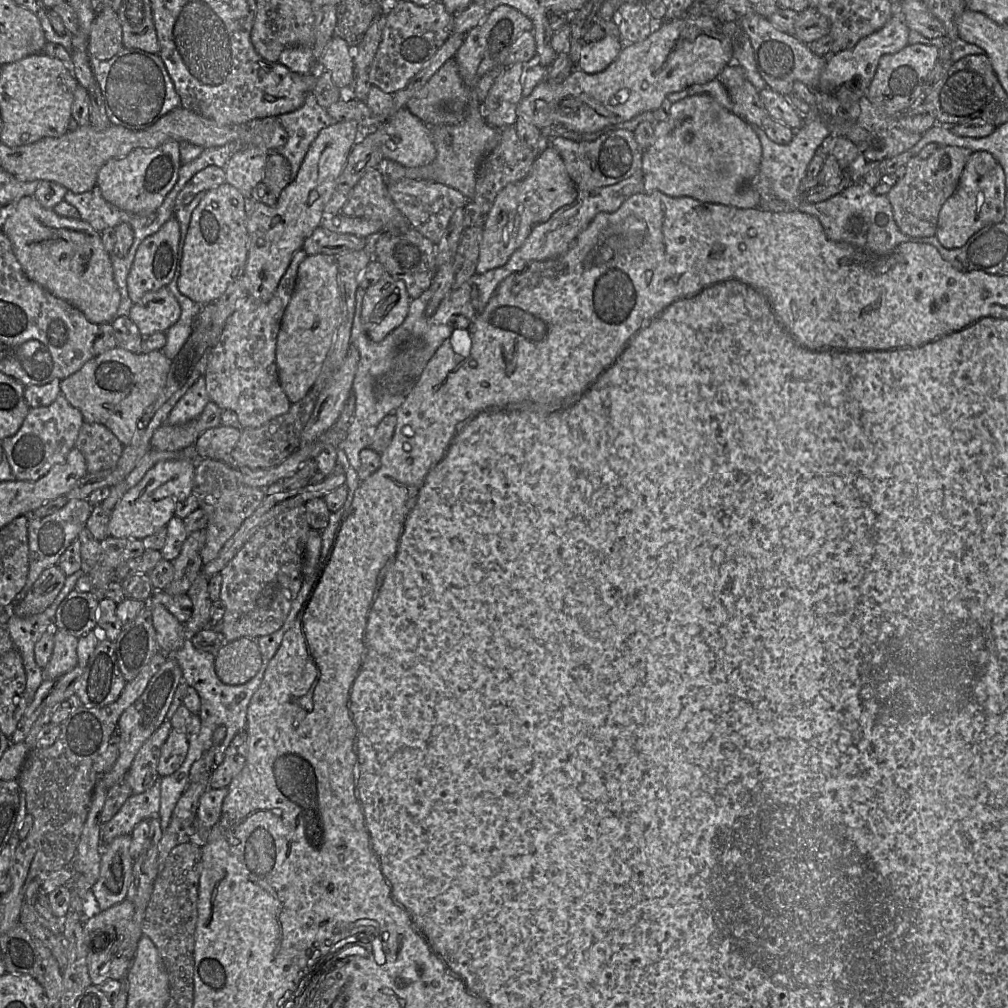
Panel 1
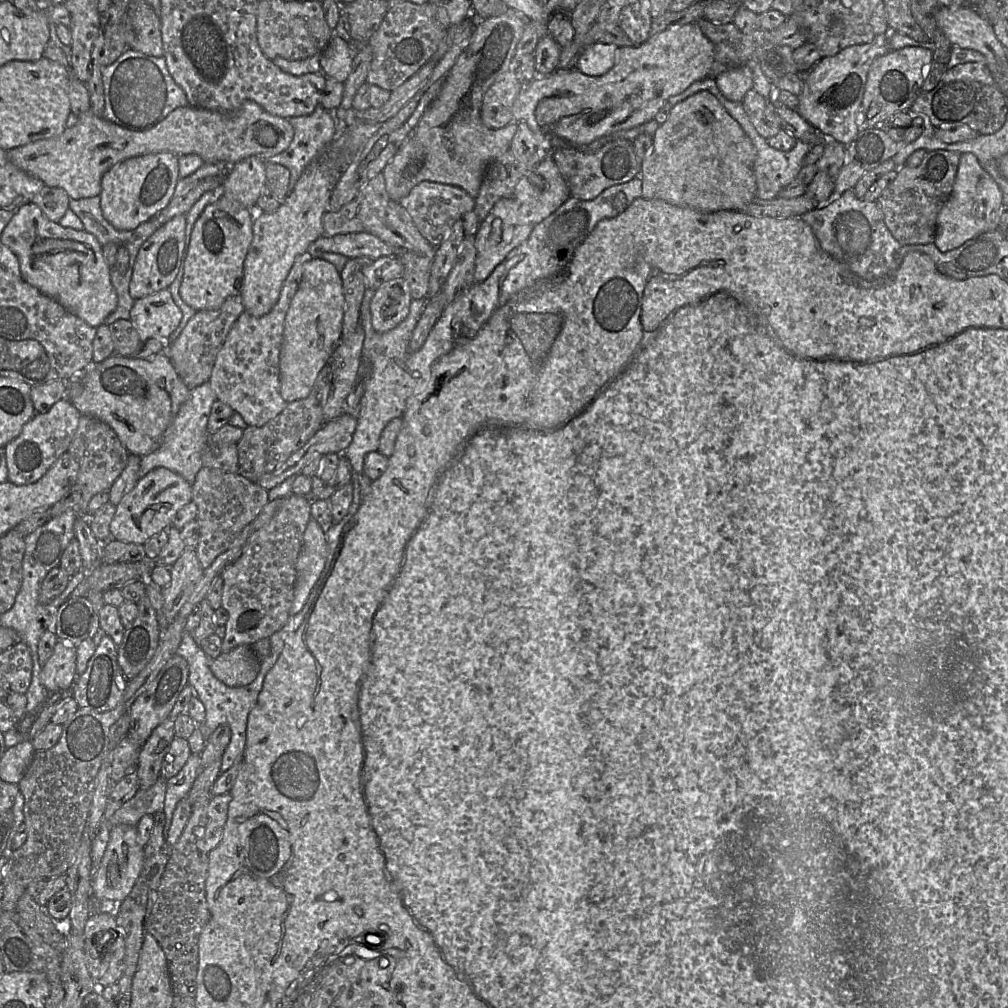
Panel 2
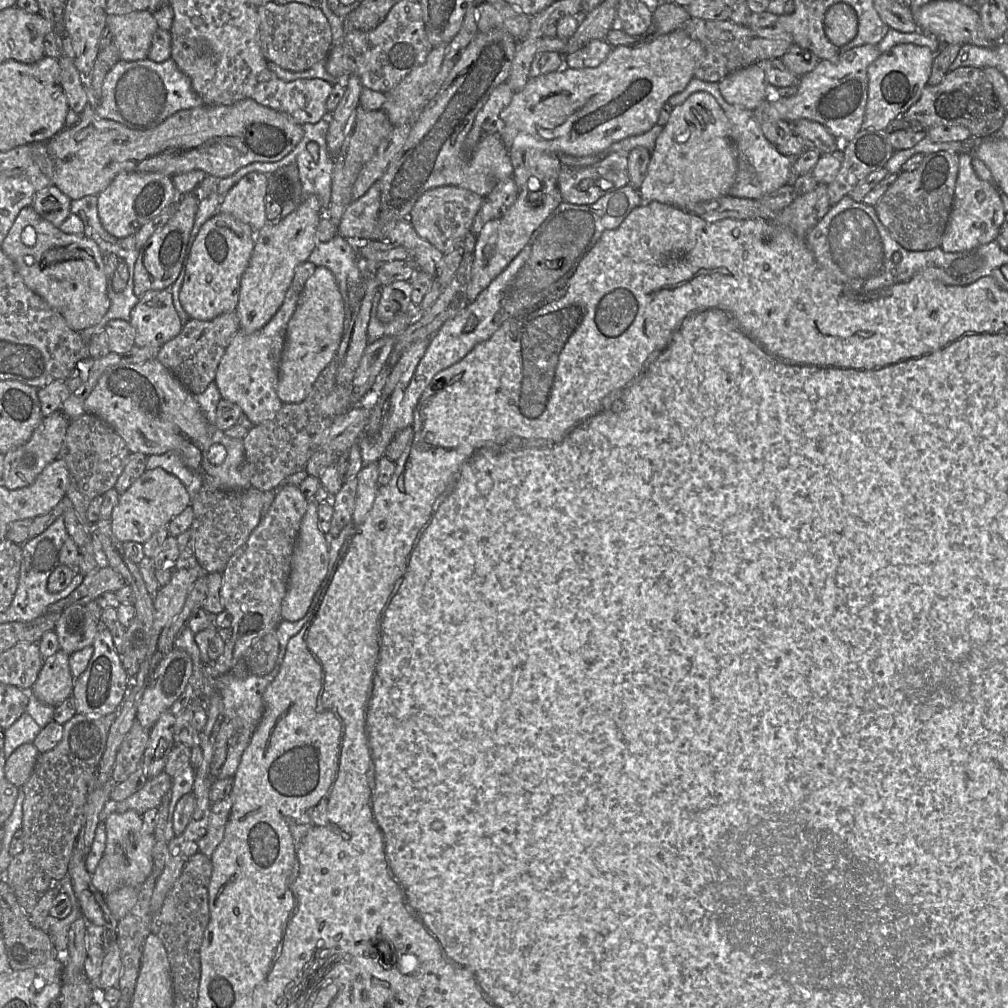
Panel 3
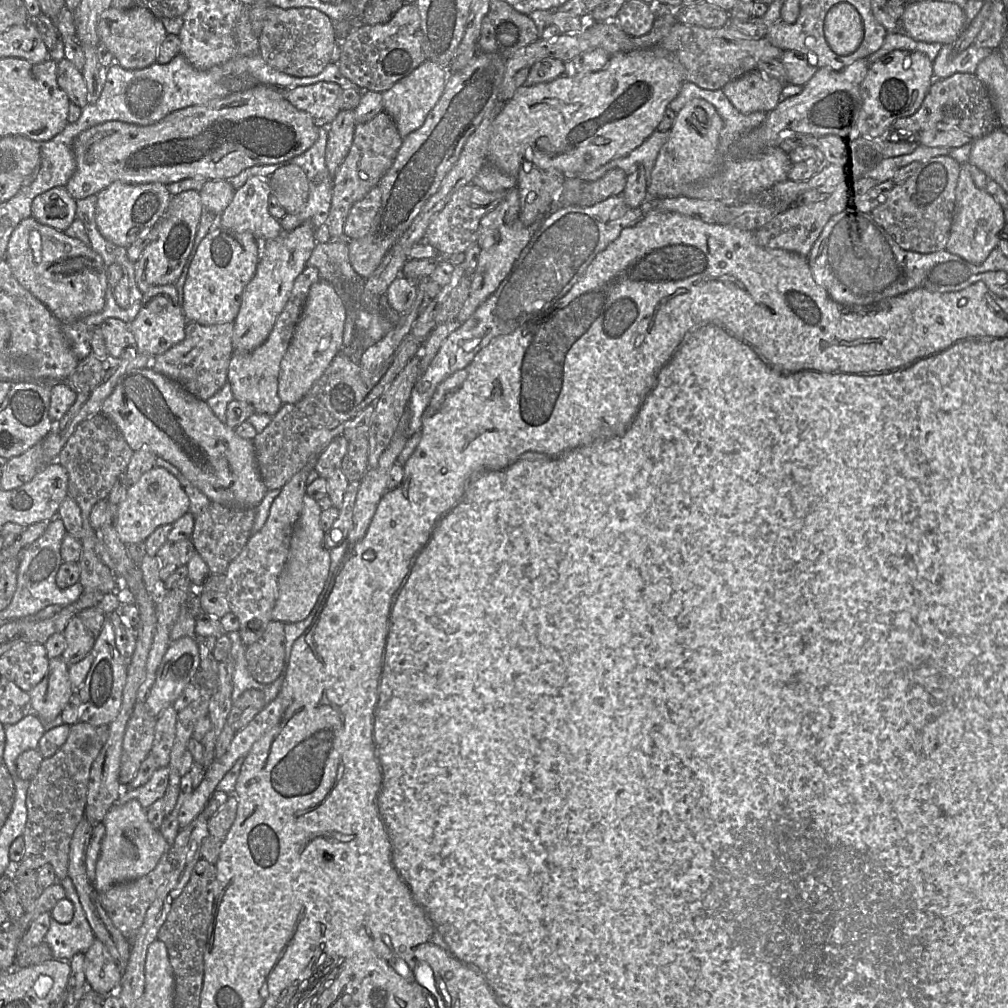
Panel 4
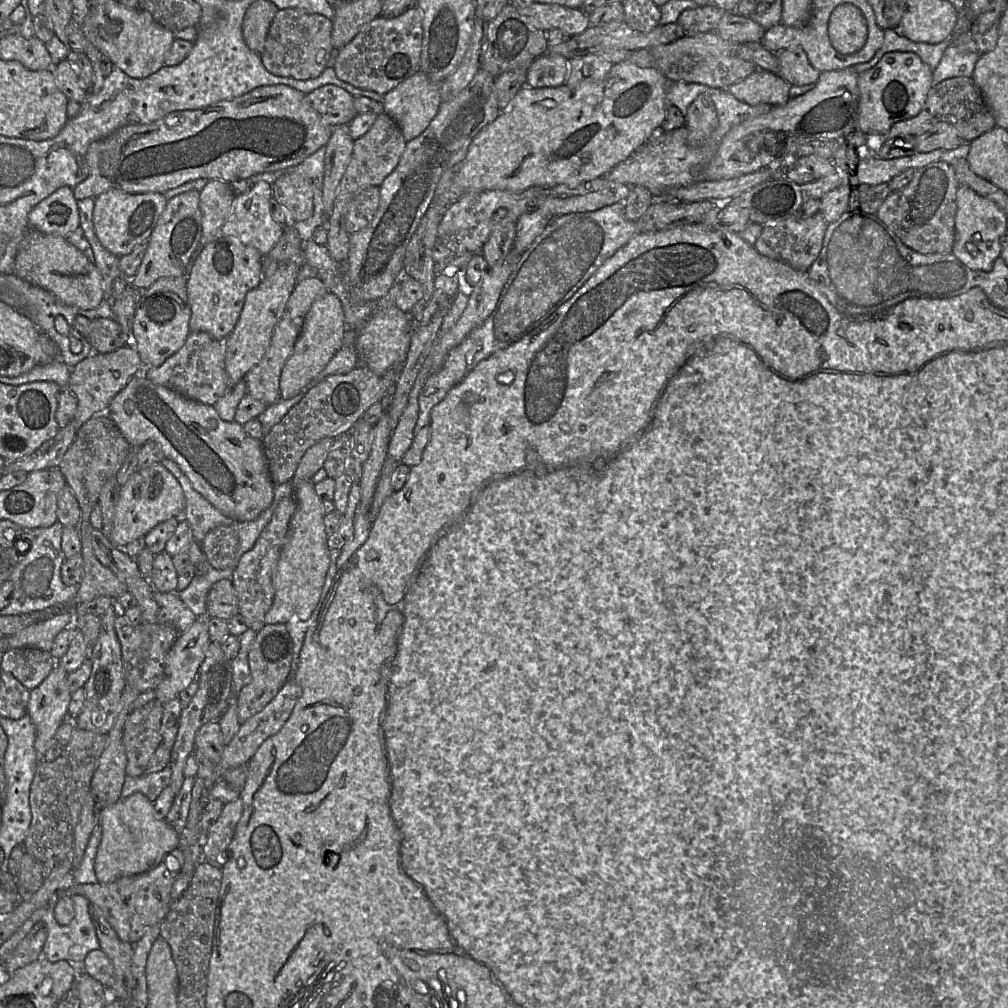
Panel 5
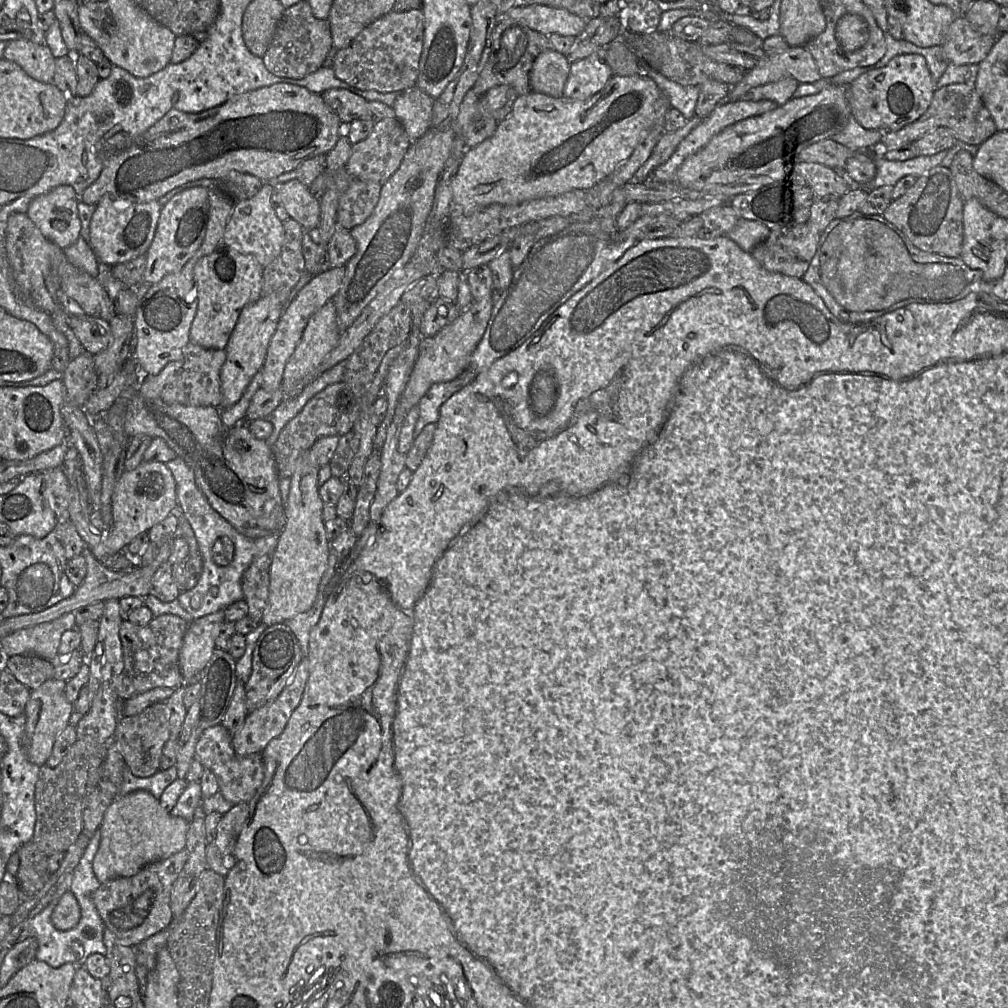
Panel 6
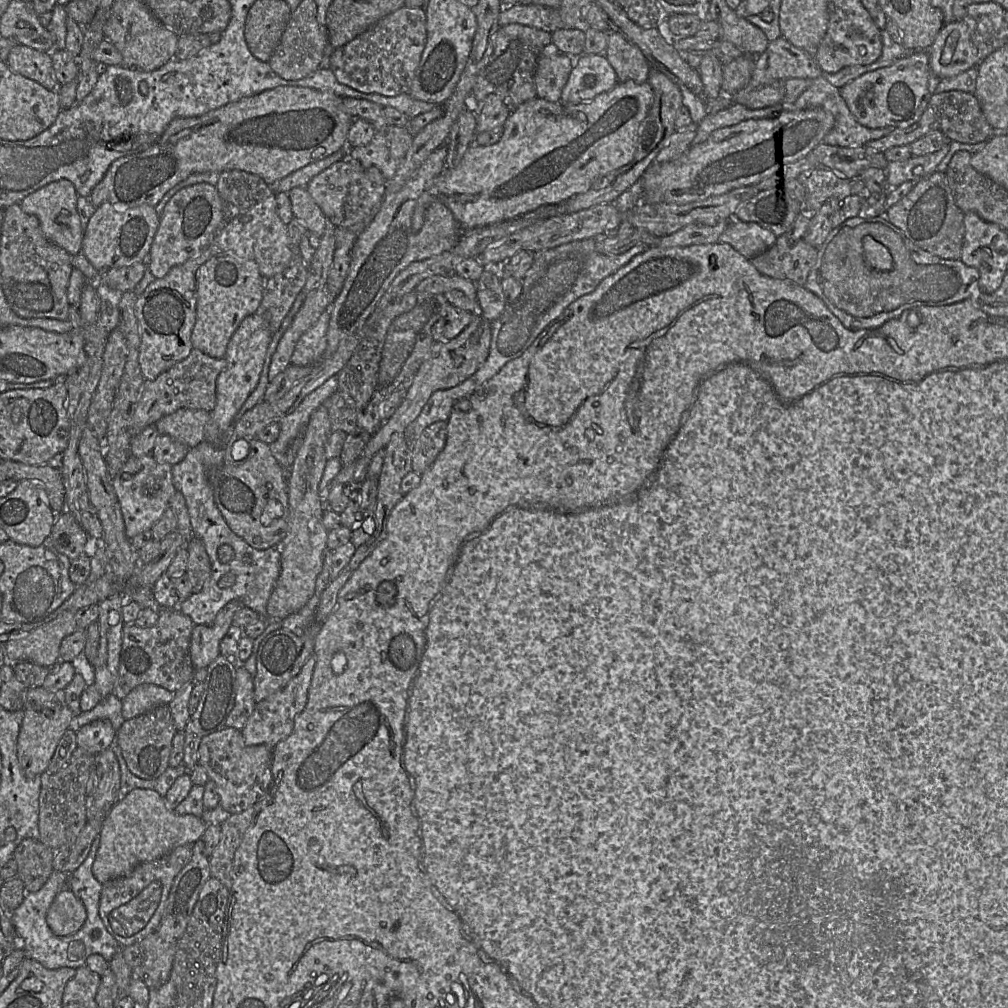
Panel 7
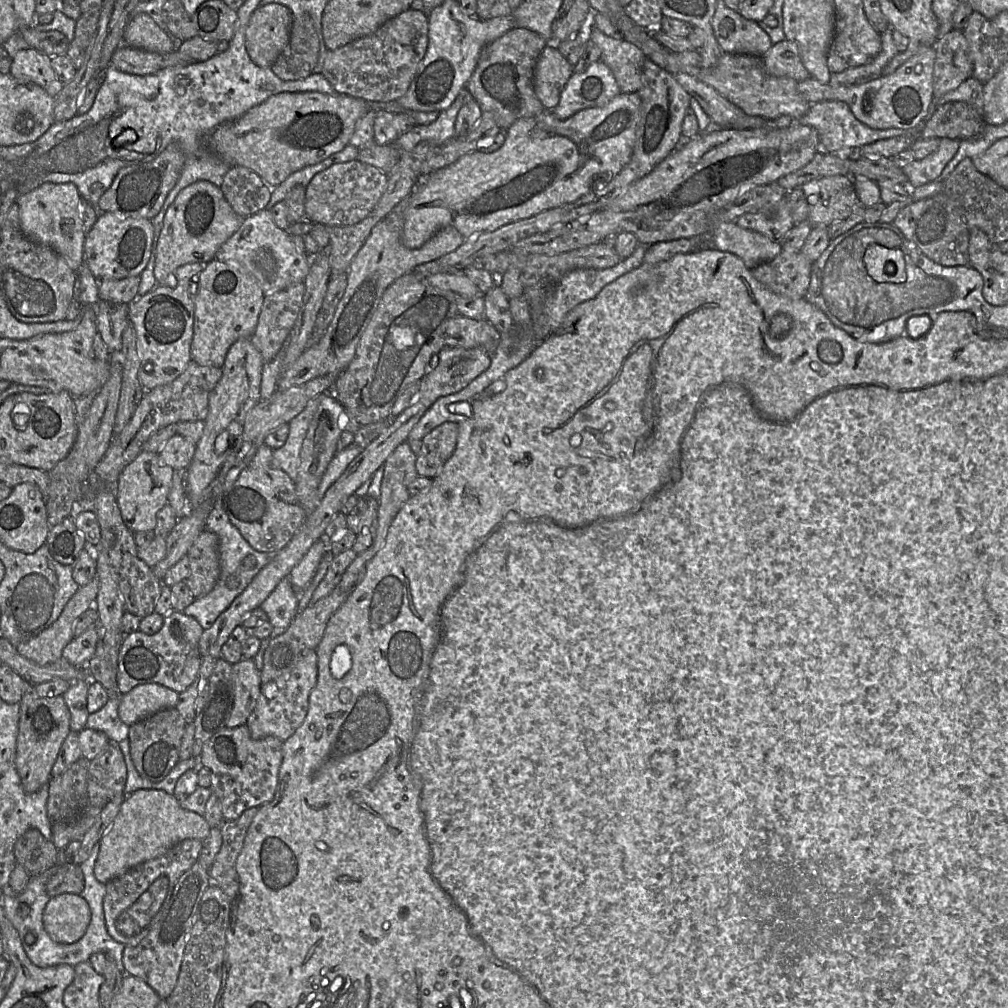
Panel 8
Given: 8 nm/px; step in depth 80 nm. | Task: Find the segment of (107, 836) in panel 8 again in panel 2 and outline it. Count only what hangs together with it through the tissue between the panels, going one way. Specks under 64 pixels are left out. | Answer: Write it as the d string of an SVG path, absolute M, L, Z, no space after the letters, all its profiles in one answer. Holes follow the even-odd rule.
M118 824L110 827L109 841L97 869L93 870L92 889L100 901L123 901L132 891L144 861L144 846L138 843L136 826Z

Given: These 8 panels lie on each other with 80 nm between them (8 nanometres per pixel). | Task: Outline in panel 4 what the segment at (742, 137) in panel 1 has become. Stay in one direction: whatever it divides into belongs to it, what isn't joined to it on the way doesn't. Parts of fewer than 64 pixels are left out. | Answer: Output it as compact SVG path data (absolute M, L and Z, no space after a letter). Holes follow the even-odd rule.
M694 98L679 112L671 127L670 136L661 147L647 185L649 199L680 196L680 188L706 177L714 165L723 120L716 108L702 98Z

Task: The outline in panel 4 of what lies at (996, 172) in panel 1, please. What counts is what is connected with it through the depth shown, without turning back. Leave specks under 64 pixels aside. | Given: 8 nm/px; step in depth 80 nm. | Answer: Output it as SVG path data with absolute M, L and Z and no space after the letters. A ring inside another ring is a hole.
M966 163L960 165L953 220L945 250L979 265L998 247L999 233L1006 224L1004 208L990 194L976 187Z

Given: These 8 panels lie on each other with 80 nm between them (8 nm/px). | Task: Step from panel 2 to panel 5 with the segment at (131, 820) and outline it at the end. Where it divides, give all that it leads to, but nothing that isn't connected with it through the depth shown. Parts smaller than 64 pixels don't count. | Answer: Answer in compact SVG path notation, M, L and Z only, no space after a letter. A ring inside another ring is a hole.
M170 766L163 770L143 776L126 776L121 791L121 799L125 799L136 792L144 794L154 802L161 792L170 785L172 769Z

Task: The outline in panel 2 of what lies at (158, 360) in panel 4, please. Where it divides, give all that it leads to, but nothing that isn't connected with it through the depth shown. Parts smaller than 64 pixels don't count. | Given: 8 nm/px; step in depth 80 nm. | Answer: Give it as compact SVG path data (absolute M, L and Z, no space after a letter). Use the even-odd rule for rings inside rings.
M241 295L231 296L216 310L197 311L181 334L172 342L165 344L162 353L166 354L177 375L190 390L209 382L217 354L232 326L243 312Z

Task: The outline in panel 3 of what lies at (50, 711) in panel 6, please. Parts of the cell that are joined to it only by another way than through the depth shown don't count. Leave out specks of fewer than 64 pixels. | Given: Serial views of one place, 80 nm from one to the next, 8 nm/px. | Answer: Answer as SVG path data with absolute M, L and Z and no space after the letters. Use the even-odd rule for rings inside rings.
M59 649L44 660L38 679L32 686L32 693L38 700L56 707L72 696L75 678L70 671L69 659L70 655Z

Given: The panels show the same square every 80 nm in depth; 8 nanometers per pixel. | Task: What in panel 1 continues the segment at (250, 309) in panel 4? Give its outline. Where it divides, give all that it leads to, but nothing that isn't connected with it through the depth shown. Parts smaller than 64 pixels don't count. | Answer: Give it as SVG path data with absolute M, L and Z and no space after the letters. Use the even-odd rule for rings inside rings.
M336 121L322 129L312 142L302 162L296 178L282 191L274 206L267 206L252 196L245 198L249 250L244 269L247 278L248 294L263 302L268 302L274 295L281 278L286 273L294 254L302 249L305 239L310 237L324 218L324 208L331 199L335 187L349 156L349 153L361 135L361 128L355 121Z

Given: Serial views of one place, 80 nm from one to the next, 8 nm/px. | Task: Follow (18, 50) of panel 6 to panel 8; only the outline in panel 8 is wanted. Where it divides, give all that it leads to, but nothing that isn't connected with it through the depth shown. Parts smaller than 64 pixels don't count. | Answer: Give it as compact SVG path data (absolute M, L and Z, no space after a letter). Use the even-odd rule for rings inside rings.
M31 47L18 51L12 58L10 74L19 81L40 86L54 98L63 88L51 66L51 58Z

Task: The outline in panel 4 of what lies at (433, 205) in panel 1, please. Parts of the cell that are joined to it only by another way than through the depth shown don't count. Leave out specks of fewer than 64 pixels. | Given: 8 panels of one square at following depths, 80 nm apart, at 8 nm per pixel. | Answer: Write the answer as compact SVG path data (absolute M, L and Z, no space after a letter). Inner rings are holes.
M468 184L456 191L446 206L437 213L429 224L424 240L441 255L465 253L477 242L479 224L483 216L492 211L503 199L505 191L487 192Z

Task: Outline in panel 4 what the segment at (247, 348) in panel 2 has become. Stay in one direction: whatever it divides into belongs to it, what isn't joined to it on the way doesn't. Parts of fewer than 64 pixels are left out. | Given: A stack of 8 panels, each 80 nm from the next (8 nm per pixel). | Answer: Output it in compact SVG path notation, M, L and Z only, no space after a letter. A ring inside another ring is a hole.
M306 266L296 278L290 297L273 326L266 341L250 352L234 351L228 367L227 383L230 384L234 400L251 404L255 413L274 416L282 407L278 396L278 383L281 361L291 342L295 326L299 321L310 287L321 280L319 271Z

